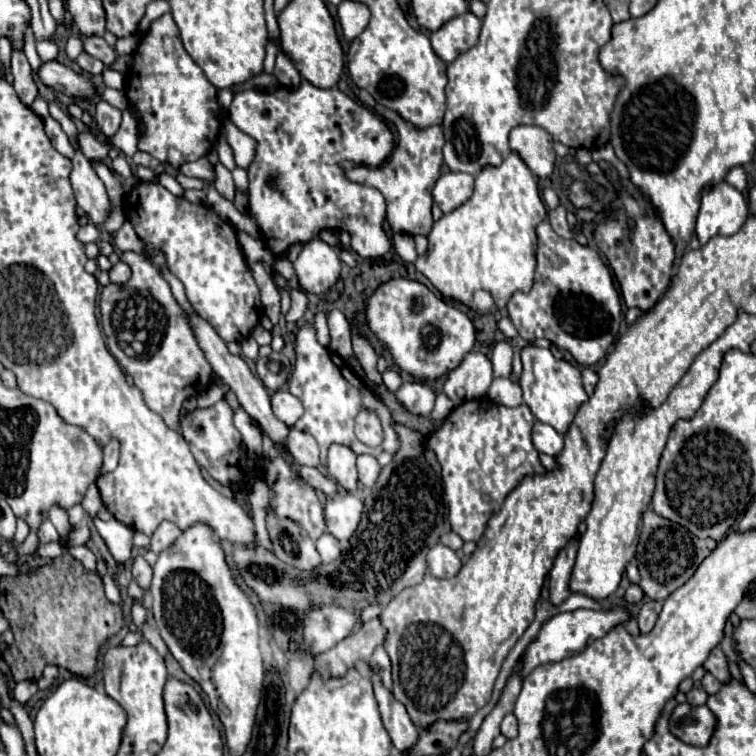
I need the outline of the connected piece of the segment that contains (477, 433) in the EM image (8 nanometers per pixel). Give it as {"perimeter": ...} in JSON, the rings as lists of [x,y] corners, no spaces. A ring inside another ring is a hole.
{"perimeter":[[[480,398],[480,400],[472,400],[468,404],[460,404],[456,408],[456,424],[450,418],[446,418],[442,422],[442,426],[428,436],[428,450],[432,450],[436,454],[440,466],[442,466],[442,484],[444,484],[444,496],[446,496],[446,504],[448,504],[448,522],[462,540],[478,542],[480,536],[484,534],[484,526],[486,526],[488,518],[500,510],[500,506],[502,506],[504,498],[510,494],[510,490],[514,490],[526,474],[546,472],[546,468],[540,464],[538,450],[532,446],[532,438],[530,438],[532,424],[534,424],[534,416],[526,404],[516,406],[516,408],[506,408],[506,406],[494,404],[488,398]],[[518,448],[526,450],[528,458],[524,464],[520,464],[520,468],[506,472],[506,458],[510,456],[512,450],[518,450]]]}

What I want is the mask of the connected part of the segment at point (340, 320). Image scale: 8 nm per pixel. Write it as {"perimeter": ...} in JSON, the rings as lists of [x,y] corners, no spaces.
{"perimeter":[[[340,310],[328,312],[328,328],[330,328],[330,350],[340,354],[342,358],[352,356],[352,342],[350,342],[350,324]]]}

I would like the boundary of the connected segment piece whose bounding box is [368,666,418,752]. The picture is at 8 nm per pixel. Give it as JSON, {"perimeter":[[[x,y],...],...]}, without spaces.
{"perimeter":[[[368,666],[368,676],[372,680],[374,694],[378,700],[378,710],[380,710],[382,722],[392,738],[392,744],[394,744],[396,752],[406,752],[416,742],[418,728],[410,720],[404,704],[394,698],[394,694],[382,684],[382,678],[370,666]]]}

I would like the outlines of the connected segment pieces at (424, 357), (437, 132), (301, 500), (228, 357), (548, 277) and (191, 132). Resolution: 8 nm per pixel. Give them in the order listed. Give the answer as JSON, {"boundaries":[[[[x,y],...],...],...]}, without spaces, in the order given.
{"boundaries":[[[[396,278],[386,284],[382,284],[374,296],[368,300],[366,308],[366,318],[368,326],[372,332],[376,332],[378,340],[390,350],[396,366],[402,372],[414,374],[418,380],[434,380],[452,368],[460,364],[460,360],[472,350],[474,346],[474,324],[472,320],[458,308],[446,304],[442,298],[438,298],[434,292],[430,292],[424,284],[416,280],[406,280],[406,278]]],[[[360,90],[358,94],[360,102],[366,104],[368,108],[372,108],[378,116],[382,116],[390,126],[394,126],[396,130],[396,146],[392,150],[392,154],[388,156],[388,160],[382,166],[354,166],[352,170],[346,172],[346,176],[352,182],[358,184],[366,184],[372,186],[376,190],[382,192],[382,196],[386,198],[386,220],[392,228],[392,232],[404,232],[404,234],[428,234],[432,228],[432,194],[430,188],[434,184],[434,180],[440,176],[440,168],[442,168],[442,148],[444,148],[444,134],[440,126],[432,126],[426,130],[416,130],[412,128],[412,124],[404,122],[396,112],[380,106],[374,102],[374,98],[366,92]]],[[[280,456],[266,466],[266,482],[270,486],[270,506],[278,516],[298,522],[312,540],[324,534],[324,514],[314,488],[304,488]]],[[[190,316],[190,324],[194,326],[194,332],[196,332],[196,338],[200,342],[200,348],[206,352],[206,360],[212,364],[212,370],[222,378],[222,382],[236,394],[240,406],[258,422],[258,426],[264,430],[266,436],[270,436],[272,440],[280,440],[280,444],[286,444],[286,436],[288,436],[288,426],[280,424],[280,420],[276,420],[276,416],[272,414],[272,408],[270,408],[270,396],[268,396],[268,390],[264,388],[262,380],[256,378],[248,364],[244,362],[242,356],[234,356],[228,352],[226,348],[226,342],[220,340],[220,336],[214,332],[214,328],[202,320],[200,316]]],[[[548,220],[538,224],[536,234],[538,268],[534,286],[530,292],[516,292],[508,300],[510,320],[524,340],[548,338],[558,348],[568,350],[580,366],[592,366],[608,354],[622,320],[620,294],[614,288],[610,270],[596,250],[560,238]]],[[[164,14],[150,24],[148,34],[134,52],[132,72],[126,74],[124,92],[140,114],[142,134],[138,148],[160,162],[170,162],[178,168],[184,162],[206,156],[216,144],[222,126],[222,110],[216,98],[218,90],[206,80],[202,68],[184,50],[180,32],[170,14]]]]}

